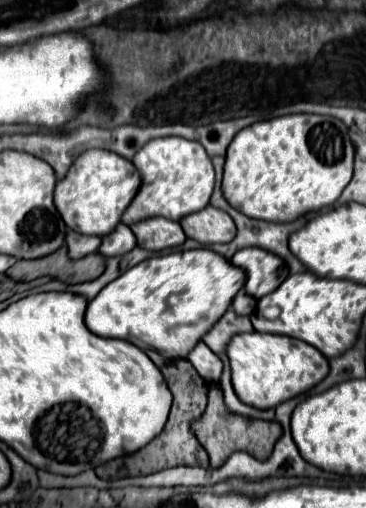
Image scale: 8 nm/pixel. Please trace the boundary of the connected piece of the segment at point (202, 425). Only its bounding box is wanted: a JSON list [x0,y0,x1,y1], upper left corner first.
[192,385,282,467]

